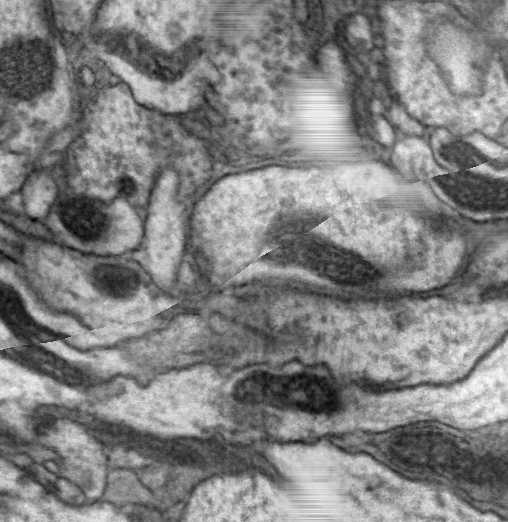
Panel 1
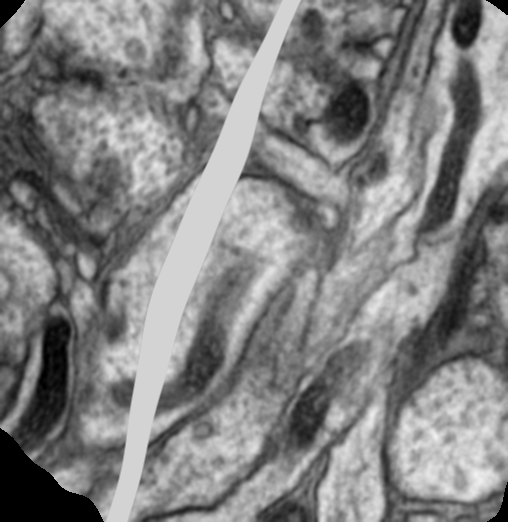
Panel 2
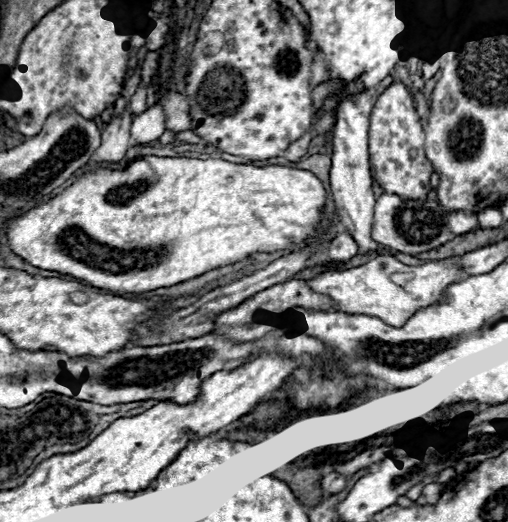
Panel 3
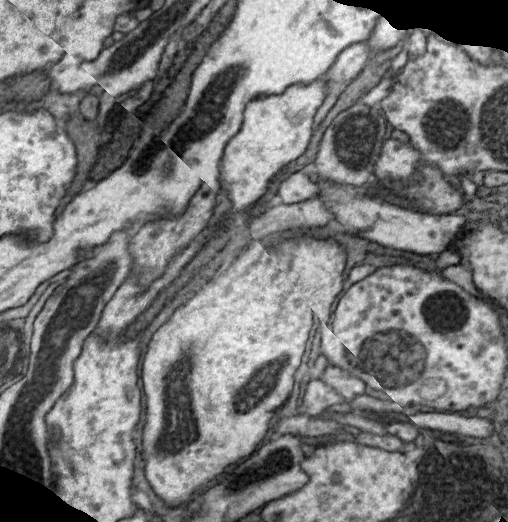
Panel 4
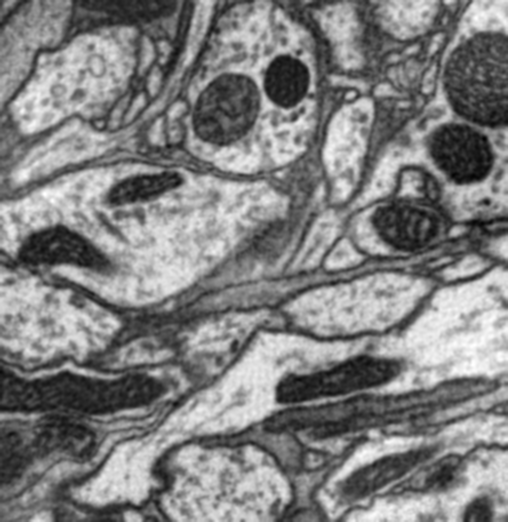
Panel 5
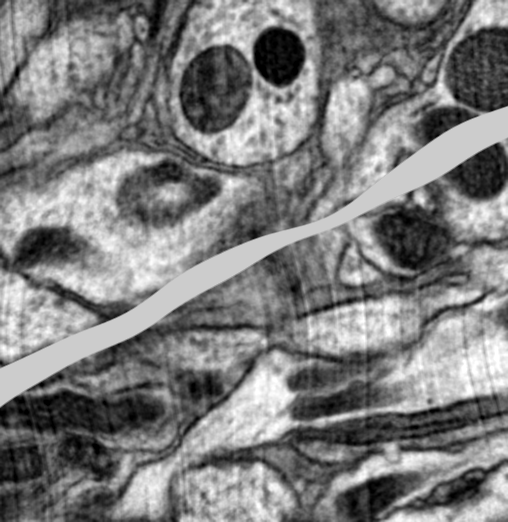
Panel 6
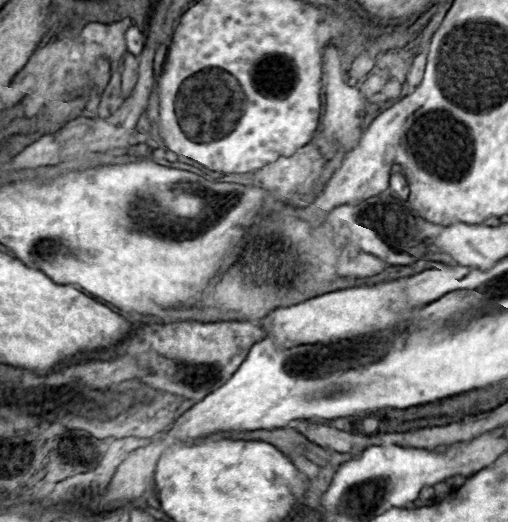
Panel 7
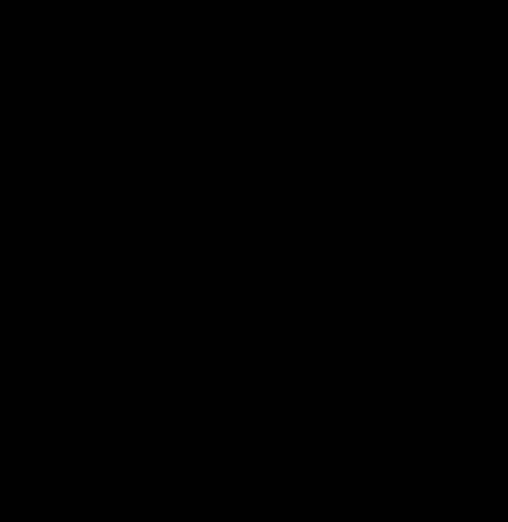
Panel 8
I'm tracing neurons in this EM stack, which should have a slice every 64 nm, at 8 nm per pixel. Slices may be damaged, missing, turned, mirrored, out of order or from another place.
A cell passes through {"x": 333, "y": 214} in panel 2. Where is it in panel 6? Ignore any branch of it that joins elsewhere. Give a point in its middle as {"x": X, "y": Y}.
{"x": 354, "y": 271}

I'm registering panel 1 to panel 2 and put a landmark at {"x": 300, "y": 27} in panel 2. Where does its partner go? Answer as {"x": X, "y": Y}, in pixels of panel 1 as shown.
{"x": 52, "y": 123}

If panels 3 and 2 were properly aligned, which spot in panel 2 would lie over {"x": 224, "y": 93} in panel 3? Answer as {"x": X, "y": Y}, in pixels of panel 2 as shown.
{"x": 108, "y": 176}

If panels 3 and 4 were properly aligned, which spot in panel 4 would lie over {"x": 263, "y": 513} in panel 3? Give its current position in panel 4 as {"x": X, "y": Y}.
{"x": 37, "y": 151}

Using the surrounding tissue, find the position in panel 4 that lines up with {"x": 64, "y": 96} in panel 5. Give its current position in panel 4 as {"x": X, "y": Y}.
{"x": 322, "y": 498}

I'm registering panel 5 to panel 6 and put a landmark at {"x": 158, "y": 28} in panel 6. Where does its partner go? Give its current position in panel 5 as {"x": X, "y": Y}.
{"x": 177, "y": 51}

